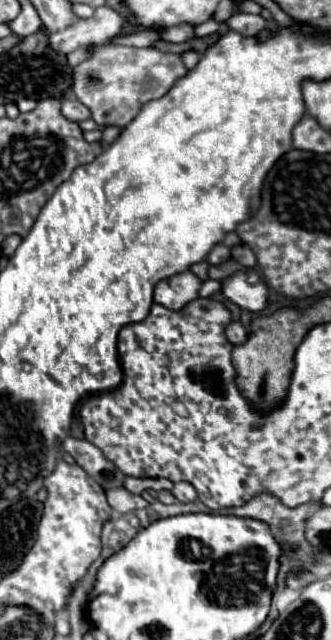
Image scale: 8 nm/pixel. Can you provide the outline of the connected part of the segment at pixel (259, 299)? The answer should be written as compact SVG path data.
M240 271L222 281L222 293L238 307L260 313L268 305L268 287L256 271Z

